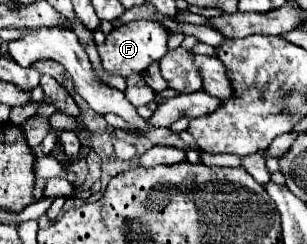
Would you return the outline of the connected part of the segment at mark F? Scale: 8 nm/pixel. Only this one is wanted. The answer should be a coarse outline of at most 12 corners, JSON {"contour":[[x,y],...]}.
{"contour":[[154,20],[120,24],[98,46],[104,70],[124,78],[168,52]]}

